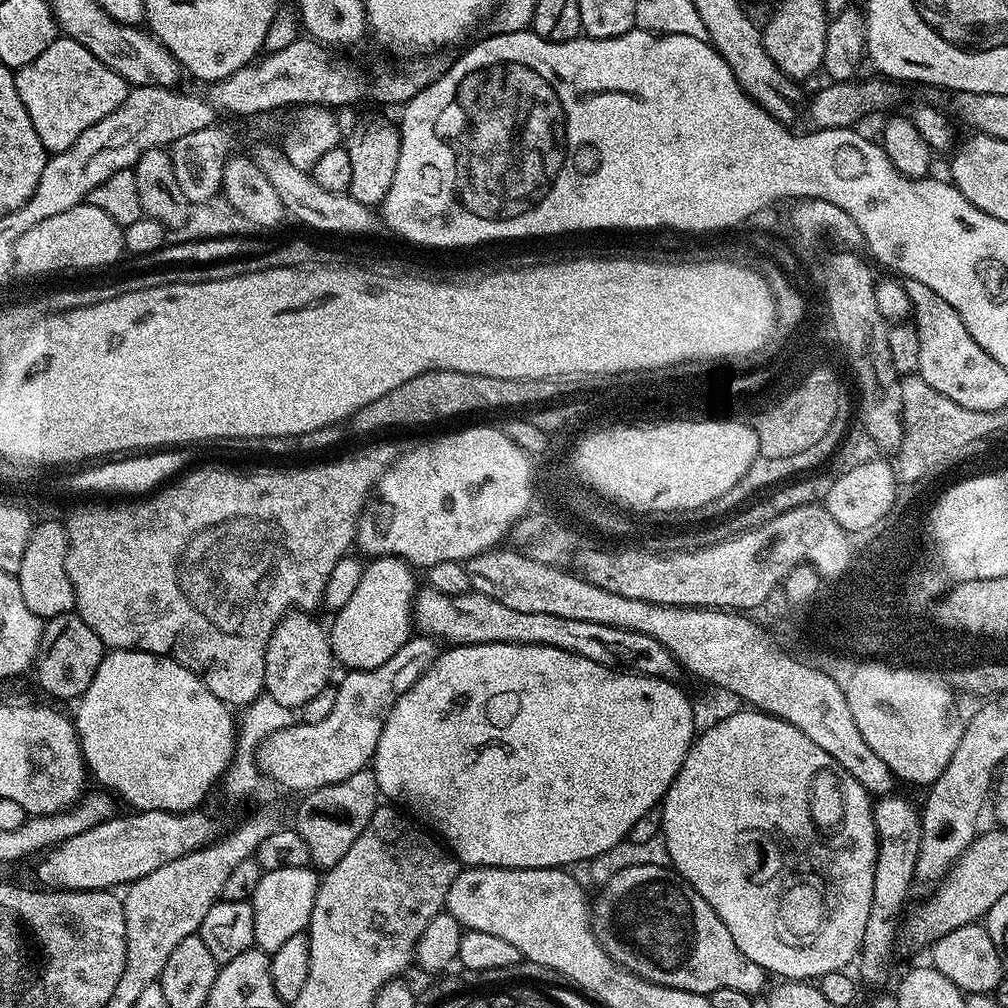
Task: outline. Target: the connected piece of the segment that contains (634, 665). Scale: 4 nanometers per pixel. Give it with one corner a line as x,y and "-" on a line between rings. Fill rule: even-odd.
424,586
416,593
412,602
412,623
417,633
435,638
437,641
449,640
452,646
461,644
541,644
554,646
558,650
566,650
570,654
578,654
582,658
590,658
590,662
598,662
598,666
615,668
631,672
638,676
655,676
657,680
675,681
676,675
682,672
682,665
676,660
662,642
650,634
640,633
638,630
615,628
612,625
603,625
602,622
579,621
575,618
564,618
558,614
522,613
519,610
510,610
502,602
486,597
480,592
469,590
460,596
442,594
431,586

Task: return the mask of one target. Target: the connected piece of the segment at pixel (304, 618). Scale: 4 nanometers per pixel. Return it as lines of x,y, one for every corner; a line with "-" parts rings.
294,610
280,620
271,635
266,648
266,670
263,671
265,693
284,707
298,710
306,702
314,698
320,690
329,685
330,674
334,669
334,657
327,631
314,620
313,615

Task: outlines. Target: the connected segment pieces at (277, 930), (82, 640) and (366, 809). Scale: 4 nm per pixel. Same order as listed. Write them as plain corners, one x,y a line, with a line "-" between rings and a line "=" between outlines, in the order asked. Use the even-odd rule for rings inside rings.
315,867
264,872
250,901
254,910
255,947
261,952
274,953
290,938
307,933
314,898
318,894
320,876
=
75,611
51,617
42,630
34,665
41,690
56,700
75,701
84,693
86,686
90,686
105,651
98,634
94,634
94,630
90,630
90,626
86,626
86,622
=
370,770
350,774
350,778
334,782
330,786
322,786
307,793
301,800
304,801
296,808
294,827
298,834
302,834
306,846
310,846
311,863
317,869
327,870
342,862
346,850
354,846
358,834
366,830
366,822
370,822
370,818
376,813
378,807
376,775

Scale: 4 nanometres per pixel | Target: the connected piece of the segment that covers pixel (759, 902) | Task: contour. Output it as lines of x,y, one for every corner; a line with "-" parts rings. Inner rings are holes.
741,710
726,718
726,722
710,726
710,730
699,733
693,739
692,749
686,754
674,782
664,795
660,826
671,867
688,883
689,888
698,890
698,894
710,902
714,914
722,918
726,930
730,930
730,938
738,942
738,950
742,950
742,954
773,977
816,982
826,974
847,969
847,964
851,960
853,963
860,954
862,934
870,915
871,899
874,898
877,836
873,805
873,797
868,791
849,772
842,770
842,766
838,766
838,762
834,762
822,746
814,746
802,730
777,716
769,716
765,711

